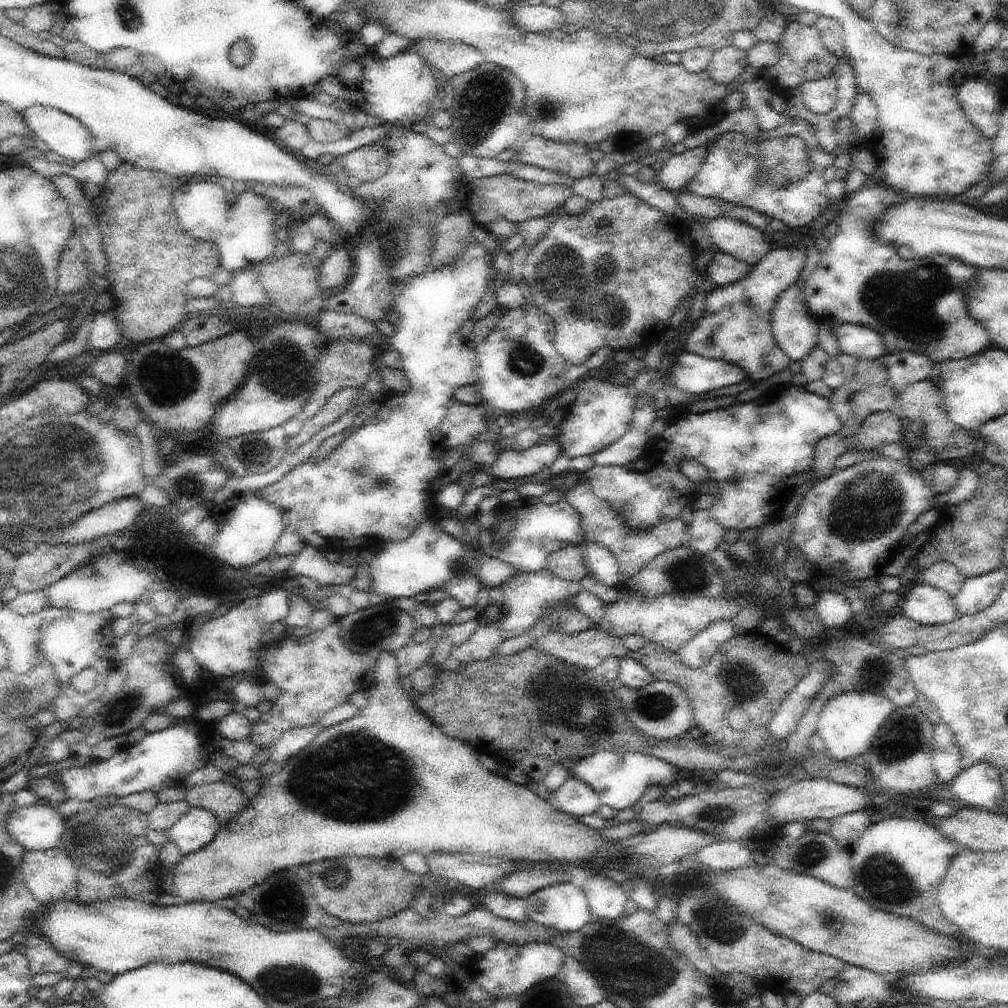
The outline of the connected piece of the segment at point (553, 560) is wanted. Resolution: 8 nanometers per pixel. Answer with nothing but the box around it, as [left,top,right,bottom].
[546,544,589,582]

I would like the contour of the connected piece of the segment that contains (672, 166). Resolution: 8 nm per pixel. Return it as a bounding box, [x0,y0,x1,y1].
[657,144,710,193]

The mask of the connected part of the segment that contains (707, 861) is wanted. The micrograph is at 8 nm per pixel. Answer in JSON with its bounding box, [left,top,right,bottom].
[695,841,756,870]

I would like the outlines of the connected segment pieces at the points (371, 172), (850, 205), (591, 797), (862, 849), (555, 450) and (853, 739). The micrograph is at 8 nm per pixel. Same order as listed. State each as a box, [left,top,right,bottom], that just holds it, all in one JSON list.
[[341,144,391,182],[802,181,992,364],[554,775,604,817],[851,815,966,941],[488,437,562,480],[817,691,896,761]]

